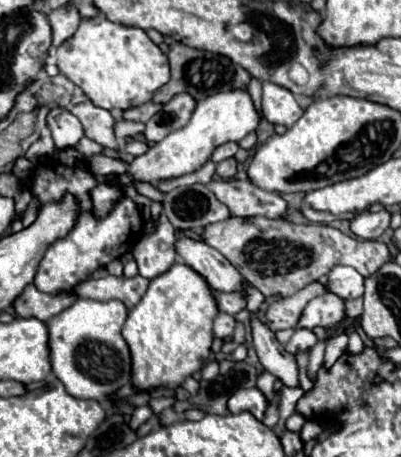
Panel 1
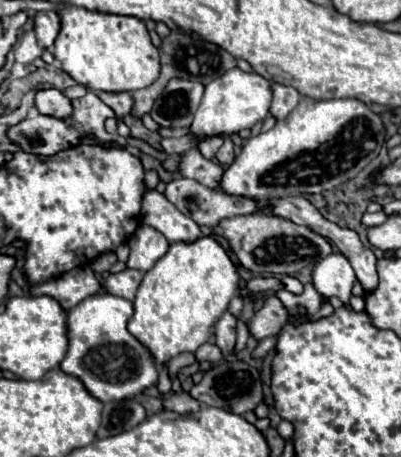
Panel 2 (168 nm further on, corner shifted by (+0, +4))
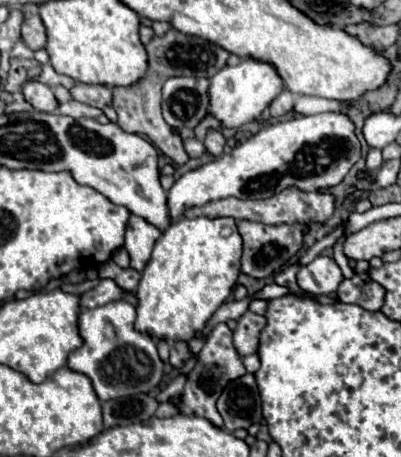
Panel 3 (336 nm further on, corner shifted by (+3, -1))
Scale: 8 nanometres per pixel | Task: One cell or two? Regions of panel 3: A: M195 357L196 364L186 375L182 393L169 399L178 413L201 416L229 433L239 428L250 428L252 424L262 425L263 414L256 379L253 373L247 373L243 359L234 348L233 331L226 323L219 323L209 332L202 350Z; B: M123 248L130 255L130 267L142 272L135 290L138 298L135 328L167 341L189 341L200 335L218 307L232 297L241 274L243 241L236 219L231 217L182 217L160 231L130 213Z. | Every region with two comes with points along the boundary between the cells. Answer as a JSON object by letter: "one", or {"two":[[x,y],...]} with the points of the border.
{"A":{"two":[[247,373],[233,380],[216,400],[217,412],[221,416],[225,428]]},"B":{"two":[[162,231],[152,246],[150,257],[142,272]]}}

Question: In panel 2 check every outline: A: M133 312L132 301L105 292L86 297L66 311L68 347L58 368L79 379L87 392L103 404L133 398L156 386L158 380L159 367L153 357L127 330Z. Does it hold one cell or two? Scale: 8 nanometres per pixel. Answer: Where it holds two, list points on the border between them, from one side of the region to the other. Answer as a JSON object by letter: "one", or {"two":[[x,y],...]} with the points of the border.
{"A":"one"}

